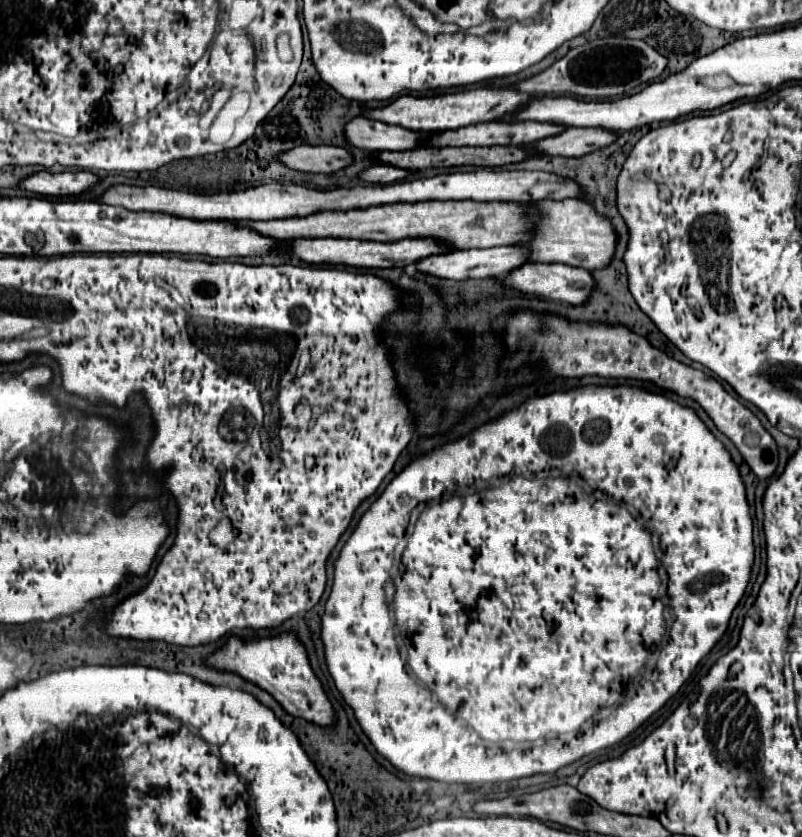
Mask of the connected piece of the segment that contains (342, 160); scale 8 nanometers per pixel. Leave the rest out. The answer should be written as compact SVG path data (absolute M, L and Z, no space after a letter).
M301 144L291 150L279 152L275 160L291 170L297 172L335 172L351 162L351 156L345 148L337 146L311 146L311 144Z

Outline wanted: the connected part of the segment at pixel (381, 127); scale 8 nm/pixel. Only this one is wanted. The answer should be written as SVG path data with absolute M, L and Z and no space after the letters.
M351 118L345 124L345 140L353 148L375 150L411 150L421 144L423 134L411 132L401 126L389 126L367 118Z

